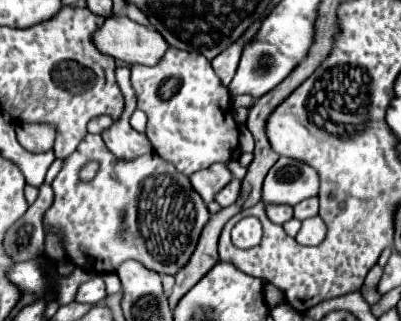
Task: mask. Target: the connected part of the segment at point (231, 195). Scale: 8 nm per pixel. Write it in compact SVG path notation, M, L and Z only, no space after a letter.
M233 177L217 195L215 195L215 201L221 205L221 207L229 207L237 195L239 195L239 189L241 189L241 181L237 177Z

